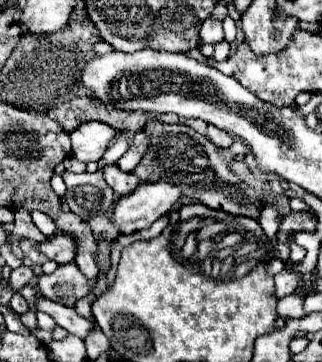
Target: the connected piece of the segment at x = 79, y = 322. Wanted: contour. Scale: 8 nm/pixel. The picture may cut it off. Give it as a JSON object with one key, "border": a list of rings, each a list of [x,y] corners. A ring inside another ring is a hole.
{"border":[[[41,298],[39,304],[37,304],[37,308],[43,310],[43,312],[47,312],[49,316],[53,316],[53,320],[59,326],[63,326],[67,332],[79,336],[81,340],[85,340],[93,332],[93,328],[95,328],[95,324],[93,324],[91,318],[85,318],[85,316],[77,314],[75,308],[59,304],[59,302],[53,302],[49,298]]]}

